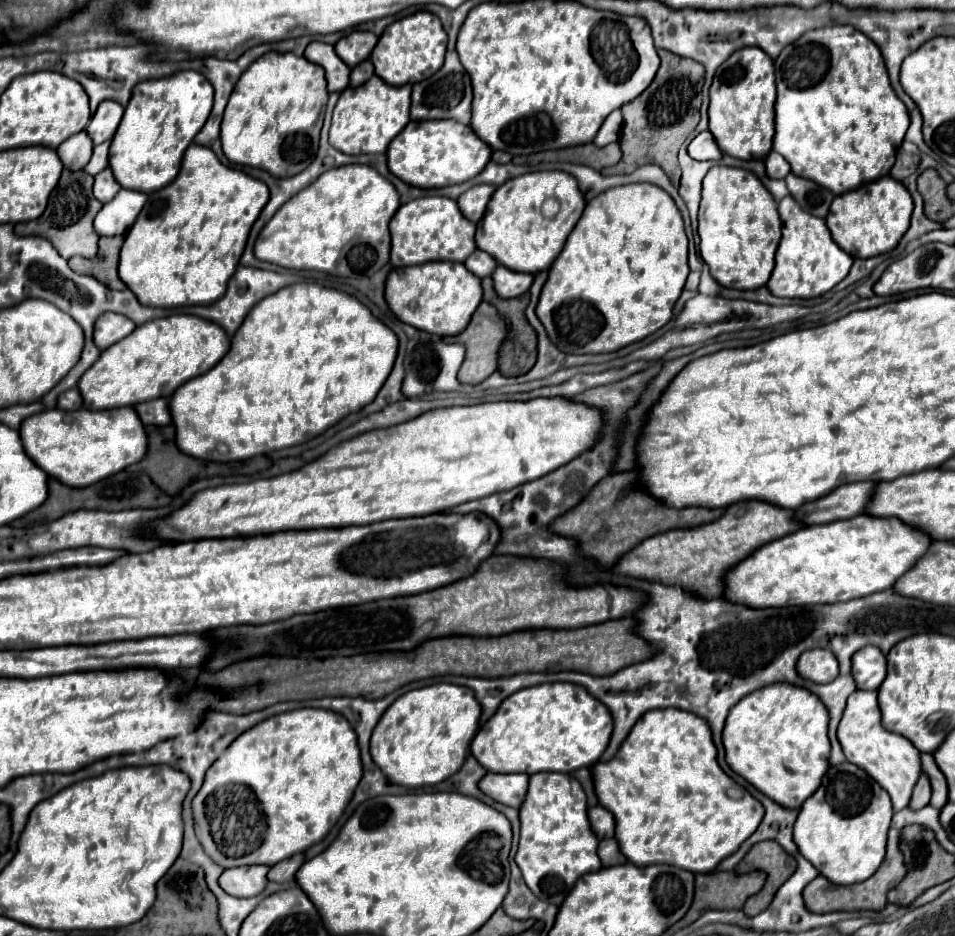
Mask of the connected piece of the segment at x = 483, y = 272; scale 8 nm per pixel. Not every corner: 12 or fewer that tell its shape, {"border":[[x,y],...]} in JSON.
{"border":[[484,250],[472,252],[464,264],[478,278],[492,276],[496,262]]}

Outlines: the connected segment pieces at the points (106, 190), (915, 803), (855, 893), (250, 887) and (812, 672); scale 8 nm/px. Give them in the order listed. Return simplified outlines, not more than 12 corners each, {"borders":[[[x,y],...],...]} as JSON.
{"borders":[[[110,168],[96,174],[94,196],[110,202],[122,186]],[[922,772],[910,808],[930,802],[930,778]],[[890,828],[882,866],[844,886],[848,910],[882,910],[906,866]],[[270,866],[228,868],[220,886],[240,898],[258,896]],[[806,650],[796,668],[802,678],[820,684],[838,676],[832,650]]]}

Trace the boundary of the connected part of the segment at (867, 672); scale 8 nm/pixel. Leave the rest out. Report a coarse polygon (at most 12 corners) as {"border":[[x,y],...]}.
{"border":[[876,646],[852,656],[852,676],[860,690],[878,690],[888,660]]}

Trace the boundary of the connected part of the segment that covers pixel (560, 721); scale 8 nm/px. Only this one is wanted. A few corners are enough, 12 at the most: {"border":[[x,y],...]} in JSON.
{"border":[[584,686],[508,696],[470,752],[490,772],[598,762],[612,714]]}

